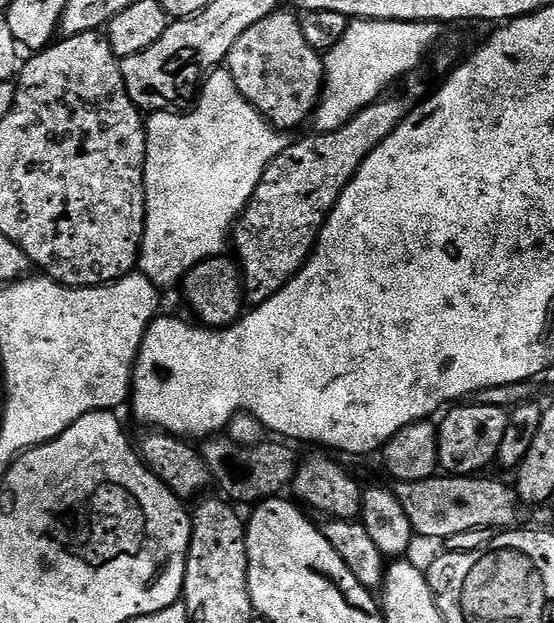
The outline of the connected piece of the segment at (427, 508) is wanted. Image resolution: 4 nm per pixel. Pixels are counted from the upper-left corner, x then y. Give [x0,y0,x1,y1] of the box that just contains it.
[394,474,522,542]

